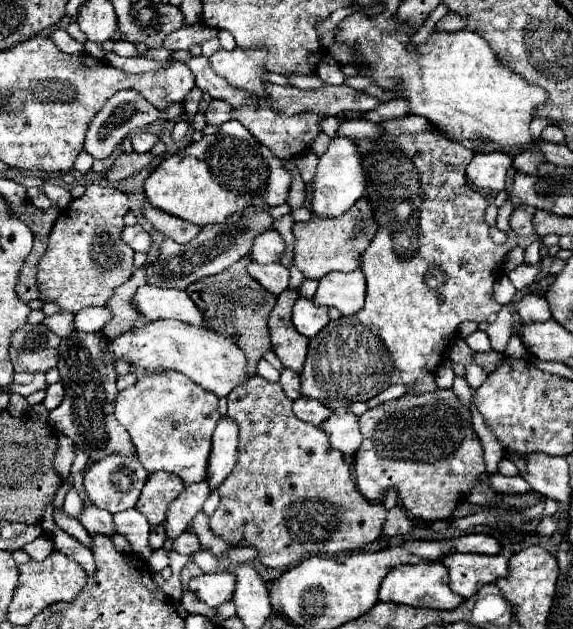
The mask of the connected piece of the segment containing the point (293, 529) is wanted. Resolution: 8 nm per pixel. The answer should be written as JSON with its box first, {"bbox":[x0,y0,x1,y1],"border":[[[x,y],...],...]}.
{"bbox":[210,376,388,568],"border":[[[254,376],[244,388],[234,388],[228,396],[228,416],[240,424],[240,448],[232,474],[218,488],[220,506],[210,516],[210,528],[218,536],[228,538],[236,546],[242,546],[246,540],[244,544],[254,546],[260,562],[270,568],[290,568],[298,560],[306,560],[306,554],[346,552],[380,538],[388,510],[384,504],[370,502],[358,492],[344,456],[332,450],[328,436],[318,426],[294,416],[292,400],[284,396],[280,382]]]}

